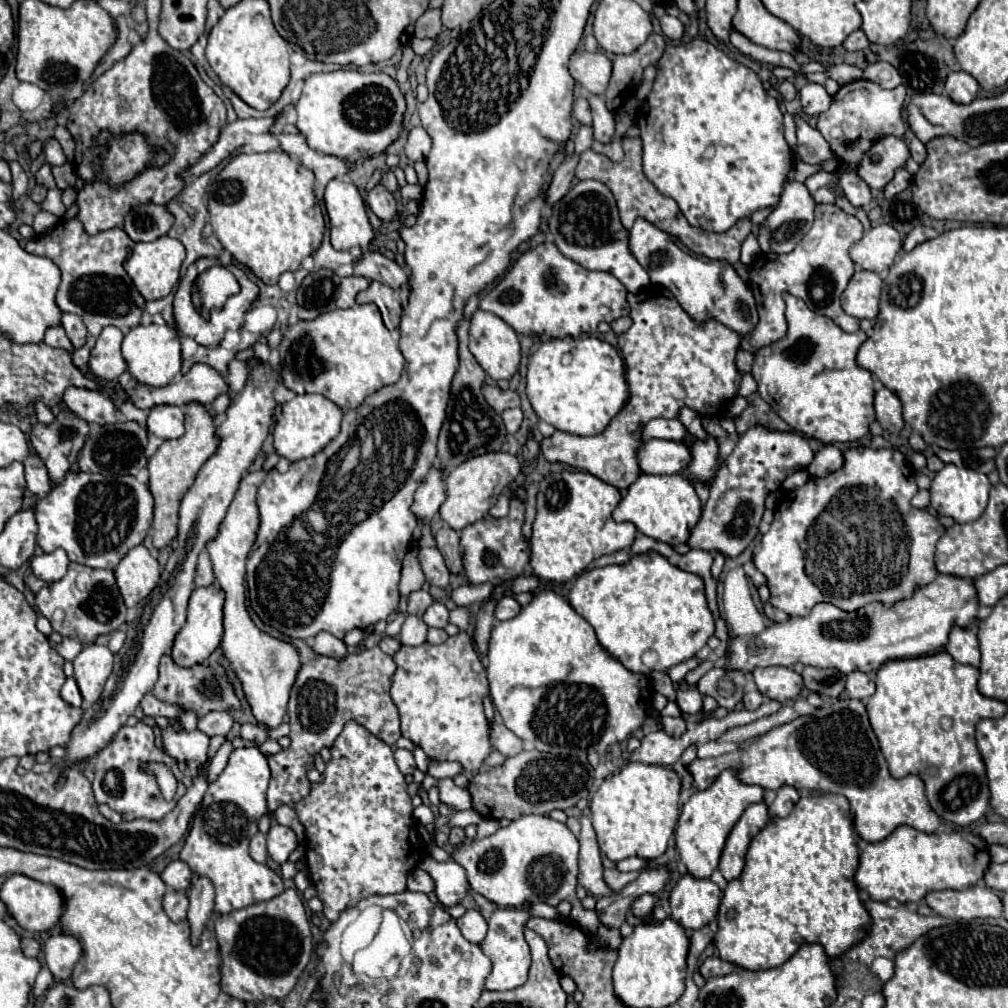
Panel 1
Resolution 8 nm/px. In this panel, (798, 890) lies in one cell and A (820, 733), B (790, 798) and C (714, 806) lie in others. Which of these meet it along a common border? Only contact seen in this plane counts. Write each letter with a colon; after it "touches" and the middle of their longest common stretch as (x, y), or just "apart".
A: touches (848, 806)
B: touches (786, 815)
C: touches (733, 827)

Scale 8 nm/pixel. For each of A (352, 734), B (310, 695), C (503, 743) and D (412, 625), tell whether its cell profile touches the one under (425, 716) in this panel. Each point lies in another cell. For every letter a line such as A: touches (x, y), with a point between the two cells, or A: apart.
A: apart
B: touches (391, 696)
C: touches (489, 737)
D: touches (413, 645)

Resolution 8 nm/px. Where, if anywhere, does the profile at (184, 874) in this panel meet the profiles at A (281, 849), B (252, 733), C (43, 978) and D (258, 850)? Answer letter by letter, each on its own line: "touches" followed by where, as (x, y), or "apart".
A: apart
B: apart
C: apart
D: apart

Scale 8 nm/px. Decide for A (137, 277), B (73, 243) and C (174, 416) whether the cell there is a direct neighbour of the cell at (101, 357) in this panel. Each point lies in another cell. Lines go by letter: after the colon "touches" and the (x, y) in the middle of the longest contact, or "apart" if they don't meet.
A: apart
B: touches (97, 338)
C: apart

